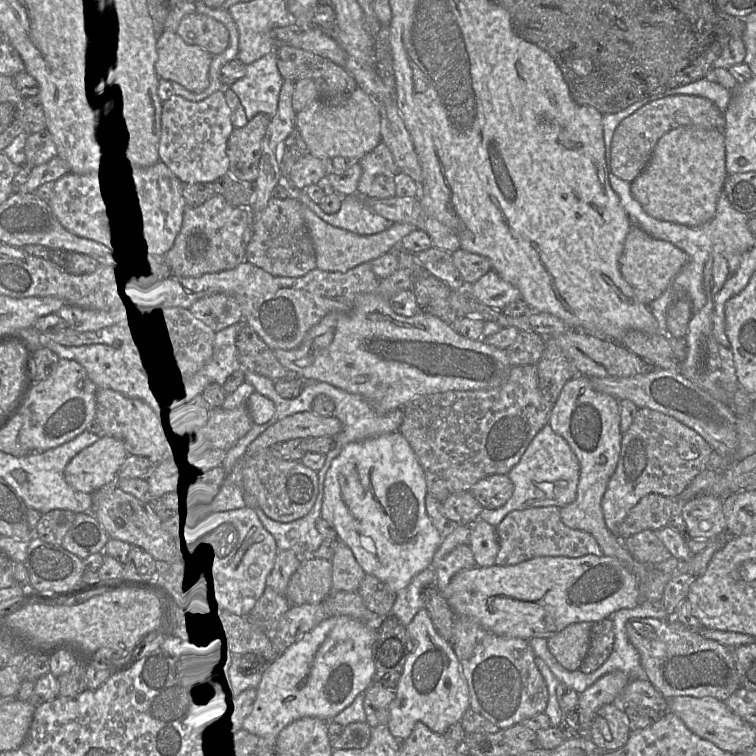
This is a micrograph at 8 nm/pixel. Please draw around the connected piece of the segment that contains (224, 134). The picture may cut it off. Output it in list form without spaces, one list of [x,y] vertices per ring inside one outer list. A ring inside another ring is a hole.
[[[224,89],[200,102],[188,101],[173,94],[162,106],[157,160],[166,165],[183,184],[214,183],[229,173],[226,149],[234,129]]]

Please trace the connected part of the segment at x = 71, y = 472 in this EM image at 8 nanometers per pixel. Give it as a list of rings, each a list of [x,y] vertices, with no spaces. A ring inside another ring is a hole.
[[[104,435],[70,460],[65,481],[77,491],[93,494],[116,477],[127,456],[121,440]]]

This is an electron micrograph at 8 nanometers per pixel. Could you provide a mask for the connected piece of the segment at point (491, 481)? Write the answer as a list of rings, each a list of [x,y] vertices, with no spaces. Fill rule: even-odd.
[[[492,474],[476,482],[470,492],[483,508],[497,509],[506,504],[513,490],[513,482],[506,474]]]

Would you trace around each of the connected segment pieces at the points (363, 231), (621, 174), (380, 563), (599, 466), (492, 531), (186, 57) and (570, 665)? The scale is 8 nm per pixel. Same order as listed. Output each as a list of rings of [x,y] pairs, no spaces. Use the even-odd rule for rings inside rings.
[[[282,179],[280,184],[286,187],[289,196],[299,200],[301,204],[311,209],[327,224],[341,228],[358,235],[372,235],[388,229],[393,222],[373,212],[359,193],[342,196],[340,210],[335,214],[324,213],[320,206],[314,203],[305,190],[293,187],[289,180]]]
[[[673,95],[650,102],[623,119],[616,128],[611,144],[611,171],[618,178],[631,183],[646,167],[659,139],[670,130],[696,126],[723,132],[725,125],[724,113],[713,101],[704,97]]]
[[[398,430],[344,446],[325,475],[321,518],[335,528],[337,540],[349,547],[367,575],[377,577],[398,593],[406,588],[417,574],[431,566],[434,554],[442,542],[443,536],[427,515],[426,495],[424,471],[411,446]],[[362,536],[373,540],[376,548],[374,554],[362,548]]]
[[[578,374],[564,385],[554,403],[549,424],[557,435],[566,440],[580,466],[576,499],[560,508],[560,516],[567,527],[591,534],[605,556],[617,559],[636,577],[642,600],[661,604],[664,588],[672,578],[681,574],[691,574],[695,577],[703,574],[713,555],[725,546],[730,537],[734,536],[727,534],[724,539],[713,540],[704,550],[694,554],[688,561],[681,561],[670,573],[663,573],[652,565],[636,561],[624,547],[622,540],[608,530],[601,501],[620,456],[622,433],[619,402],[608,394],[596,391],[591,385],[590,377]]]
[[[475,521],[470,526],[469,547],[473,552],[476,566],[494,565],[499,551],[496,528],[486,521]]]
[[[164,30],[157,38],[155,71],[160,79],[200,93],[209,86],[213,55],[199,46],[187,45],[179,35]]]
[[[592,623],[571,624],[548,639],[548,649],[568,671],[580,669],[590,647]]]

